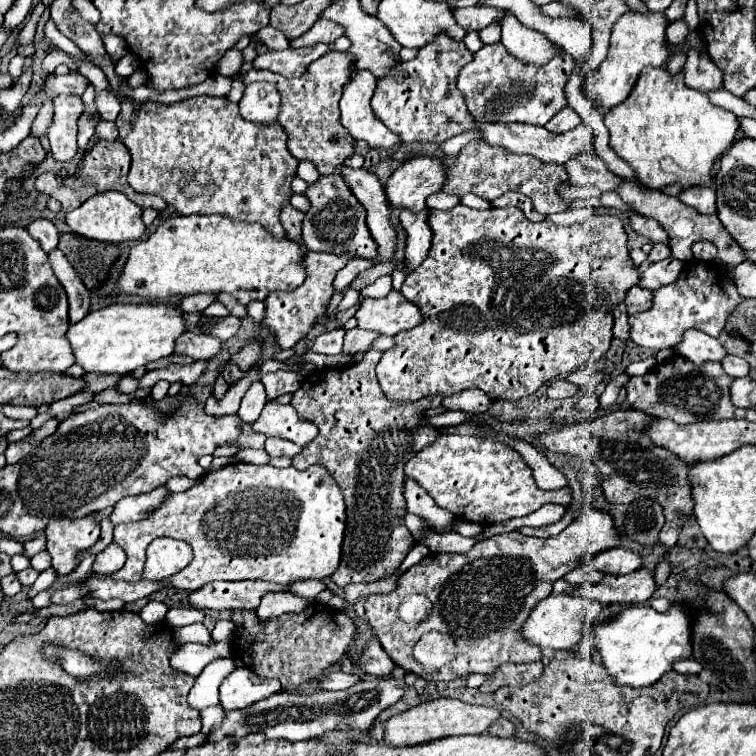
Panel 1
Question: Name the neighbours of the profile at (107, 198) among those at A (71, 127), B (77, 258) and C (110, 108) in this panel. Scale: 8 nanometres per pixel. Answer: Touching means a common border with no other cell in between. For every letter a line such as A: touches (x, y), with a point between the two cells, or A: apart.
A: apart
B: touches (92, 238)
C: apart

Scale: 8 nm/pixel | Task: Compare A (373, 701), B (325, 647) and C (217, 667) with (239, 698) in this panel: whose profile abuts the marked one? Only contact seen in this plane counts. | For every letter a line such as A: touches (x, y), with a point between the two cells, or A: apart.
A: touches (254, 703)
B: touches (266, 678)
C: touches (221, 683)

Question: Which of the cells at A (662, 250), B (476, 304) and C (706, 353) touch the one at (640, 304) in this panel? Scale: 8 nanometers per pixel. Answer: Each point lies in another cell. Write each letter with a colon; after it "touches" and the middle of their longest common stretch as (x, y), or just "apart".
A: apart
B: touches (627, 291)
C: apart

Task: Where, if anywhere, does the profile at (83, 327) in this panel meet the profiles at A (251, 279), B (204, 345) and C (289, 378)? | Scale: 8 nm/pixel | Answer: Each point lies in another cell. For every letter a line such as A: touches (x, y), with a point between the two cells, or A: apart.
A: touches (161, 301)
B: touches (176, 339)
C: apart

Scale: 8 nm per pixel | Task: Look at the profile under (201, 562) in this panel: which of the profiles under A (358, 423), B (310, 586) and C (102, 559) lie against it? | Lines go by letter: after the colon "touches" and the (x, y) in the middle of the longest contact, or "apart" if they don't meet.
A: touches (343, 499)
B: touches (303, 579)
C: touches (104, 573)

